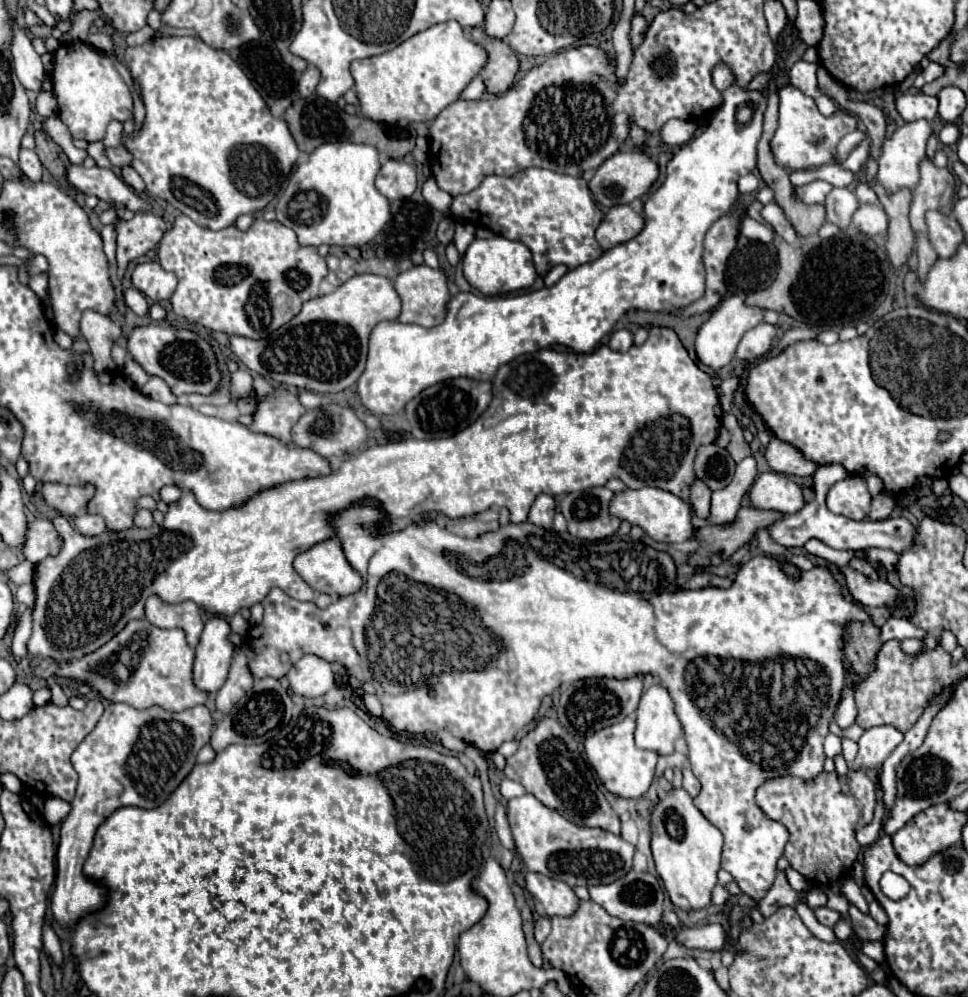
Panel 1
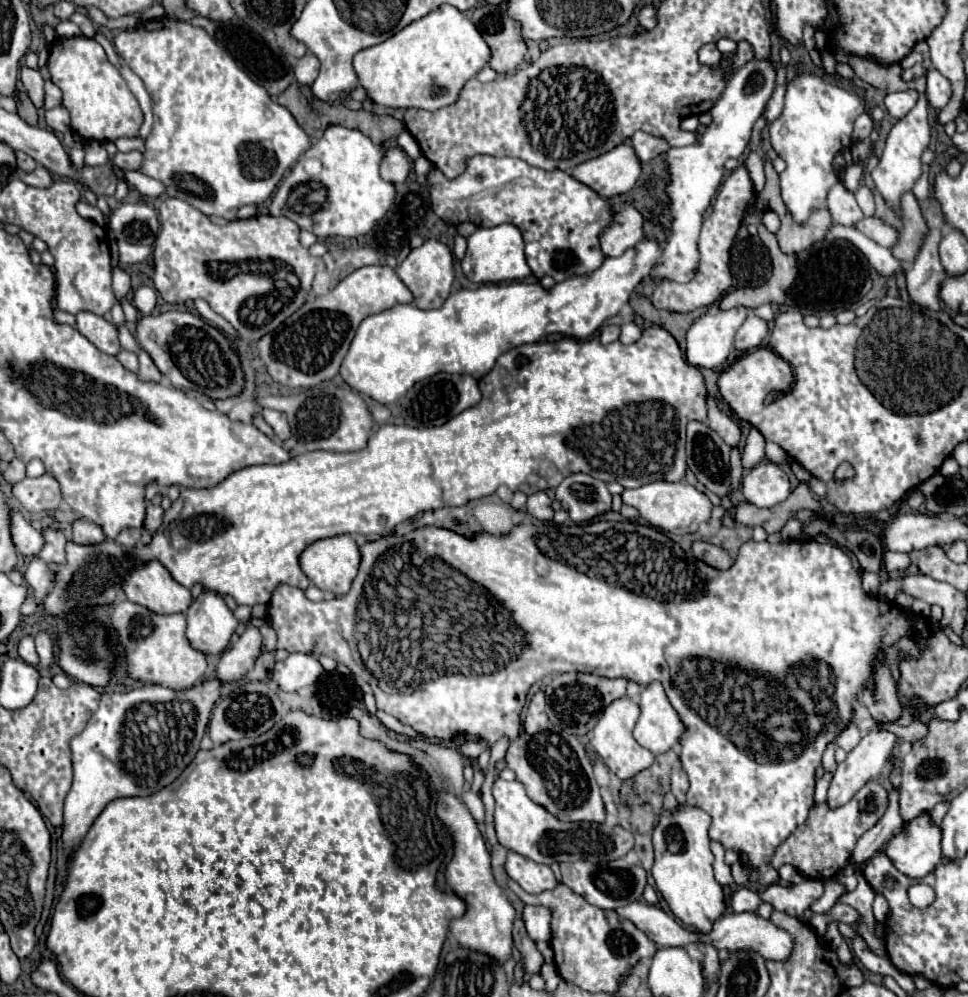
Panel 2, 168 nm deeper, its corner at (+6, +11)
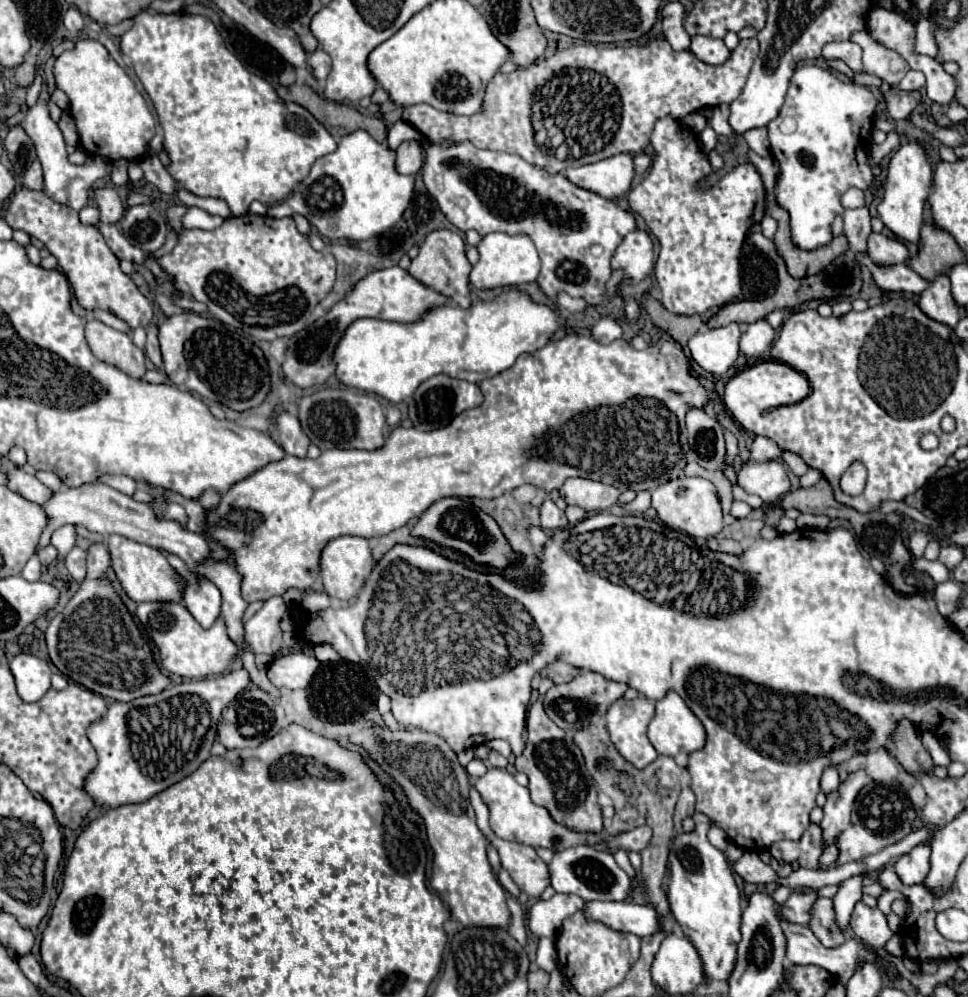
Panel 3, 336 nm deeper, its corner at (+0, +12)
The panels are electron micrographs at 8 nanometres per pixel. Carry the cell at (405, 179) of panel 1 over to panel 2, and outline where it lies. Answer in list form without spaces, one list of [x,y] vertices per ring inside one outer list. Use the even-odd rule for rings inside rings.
[[[393,147],[393,149],[387,149],[383,161],[381,161],[381,177],[393,185],[399,185],[407,179],[409,175],[409,159],[407,155],[399,149],[399,147]]]

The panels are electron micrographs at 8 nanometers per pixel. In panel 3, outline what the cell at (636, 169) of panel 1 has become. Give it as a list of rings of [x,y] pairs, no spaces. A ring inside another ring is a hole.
[[[617,154],[605,158],[603,162],[579,166],[579,168],[567,168],[565,176],[575,186],[613,200],[621,194],[627,194],[631,188],[631,180],[635,176],[633,158],[629,154]]]

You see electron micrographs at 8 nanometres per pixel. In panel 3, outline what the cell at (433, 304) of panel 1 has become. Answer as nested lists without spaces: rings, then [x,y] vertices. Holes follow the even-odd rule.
[[[433,230],[433,232],[429,232],[425,242],[419,248],[417,258],[411,262],[411,268],[409,268],[409,274],[413,278],[417,278],[425,286],[429,286],[429,288],[433,288],[441,294],[451,296],[459,308],[471,306],[469,272],[471,272],[471,264],[465,256],[465,242],[453,230]]]

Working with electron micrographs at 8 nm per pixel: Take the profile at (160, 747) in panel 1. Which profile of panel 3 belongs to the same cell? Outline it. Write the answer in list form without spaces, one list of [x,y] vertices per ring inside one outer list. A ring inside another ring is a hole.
[[[233,668],[231,672],[221,676],[173,684],[155,696],[143,696],[131,702],[111,702],[105,718],[91,724],[87,730],[87,736],[93,748],[97,750],[99,764],[87,776],[85,790],[93,796],[95,804],[105,808],[115,808],[123,804],[145,802],[151,796],[163,792],[165,788],[181,782],[211,756],[211,746],[215,742],[215,728],[223,708],[231,700],[235,700],[249,684],[251,684],[249,672],[245,668]]]

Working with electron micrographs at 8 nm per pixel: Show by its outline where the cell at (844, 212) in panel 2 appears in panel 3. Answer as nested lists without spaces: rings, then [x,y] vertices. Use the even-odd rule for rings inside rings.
[[[857,208],[857,210],[845,210],[845,236],[849,240],[849,248],[855,254],[867,252],[867,238],[871,234],[871,216],[869,208]]]

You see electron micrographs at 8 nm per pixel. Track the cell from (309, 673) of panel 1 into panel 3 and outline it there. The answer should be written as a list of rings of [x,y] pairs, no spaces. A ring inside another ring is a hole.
[[[289,652],[273,658],[273,662],[267,666],[267,676],[277,688],[297,690],[311,682],[317,666],[319,662],[313,656],[303,652]]]

